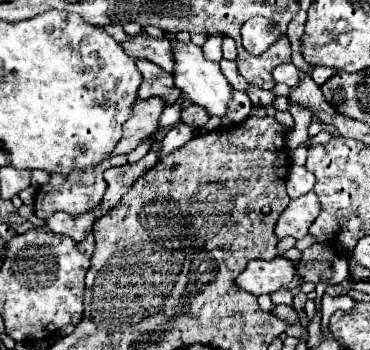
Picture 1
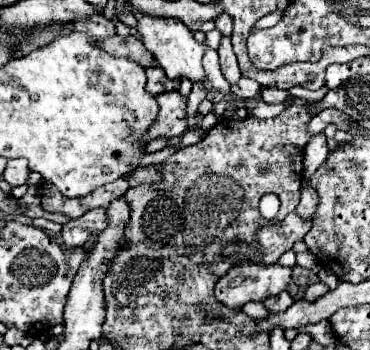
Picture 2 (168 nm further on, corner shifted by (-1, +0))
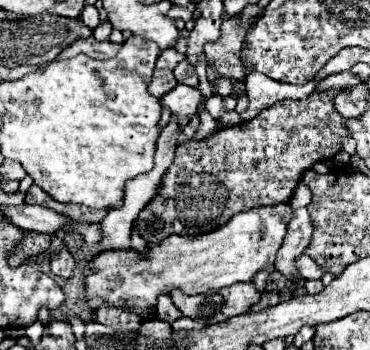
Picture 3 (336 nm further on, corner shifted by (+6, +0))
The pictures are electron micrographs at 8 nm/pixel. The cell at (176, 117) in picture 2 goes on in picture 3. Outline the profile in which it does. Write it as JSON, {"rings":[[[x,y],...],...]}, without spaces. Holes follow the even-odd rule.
{"rings":[[[177,85],[175,89],[171,89],[169,93],[165,93],[161,97],[161,105],[171,111],[171,115],[177,119],[179,129],[183,129],[189,123],[189,119],[197,113],[201,99],[203,97],[201,97],[199,89],[193,89],[187,85]]]}

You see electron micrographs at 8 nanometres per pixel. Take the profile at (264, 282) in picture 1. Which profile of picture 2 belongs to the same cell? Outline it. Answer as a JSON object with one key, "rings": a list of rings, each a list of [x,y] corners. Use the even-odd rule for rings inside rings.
{"rings":[[[278,263],[274,265],[236,265],[224,277],[218,279],[214,287],[214,297],[218,303],[228,309],[242,309],[250,301],[264,301],[272,295],[282,293],[290,283],[290,269]],[[236,275],[246,275],[246,279],[238,287],[230,287],[228,283]]]}

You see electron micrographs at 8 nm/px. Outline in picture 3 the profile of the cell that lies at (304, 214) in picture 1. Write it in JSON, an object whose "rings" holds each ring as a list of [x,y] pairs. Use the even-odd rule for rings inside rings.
{"rings":[[[273,205],[273,207],[259,207],[253,211],[237,213],[229,223],[221,225],[217,231],[197,235],[197,239],[185,239],[181,235],[171,235],[165,243],[159,243],[157,247],[149,247],[149,257],[141,259],[137,251],[105,251],[93,257],[93,273],[87,277],[85,287],[87,293],[85,297],[89,299],[89,307],[95,311],[97,305],[109,303],[109,305],[123,305],[139,315],[153,317],[155,315],[155,305],[157,305],[157,295],[159,293],[169,293],[171,289],[179,287],[185,293],[209,293],[213,289],[223,289],[239,281],[251,281],[255,273],[271,265],[275,261],[275,255],[283,243],[285,231],[287,231],[287,221],[291,219],[291,207],[289,205]]]}

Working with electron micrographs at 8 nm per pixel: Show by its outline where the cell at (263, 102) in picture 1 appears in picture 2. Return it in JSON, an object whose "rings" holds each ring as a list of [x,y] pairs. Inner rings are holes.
{"rings":[[[240,77],[232,87],[232,93],[238,97],[238,99],[252,99],[252,97],[258,97],[260,95],[260,85],[248,77]]]}

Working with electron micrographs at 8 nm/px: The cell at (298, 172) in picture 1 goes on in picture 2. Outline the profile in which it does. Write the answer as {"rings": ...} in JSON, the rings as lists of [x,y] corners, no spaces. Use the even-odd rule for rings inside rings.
{"rings":[[[304,187],[302,189],[302,199],[296,207],[296,215],[304,217],[304,219],[314,219],[316,215],[316,207],[318,207],[318,195],[312,187]]]}

